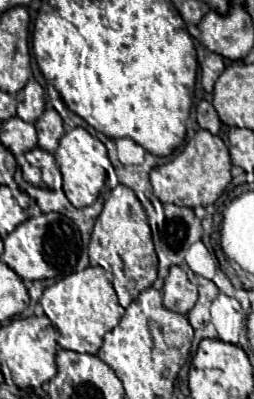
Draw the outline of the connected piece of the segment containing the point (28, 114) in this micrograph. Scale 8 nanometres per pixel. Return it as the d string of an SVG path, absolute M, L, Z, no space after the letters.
M30 79L28 85L16 93L16 103L18 103L18 117L28 123L34 123L44 113L46 107L44 89L34 79Z

